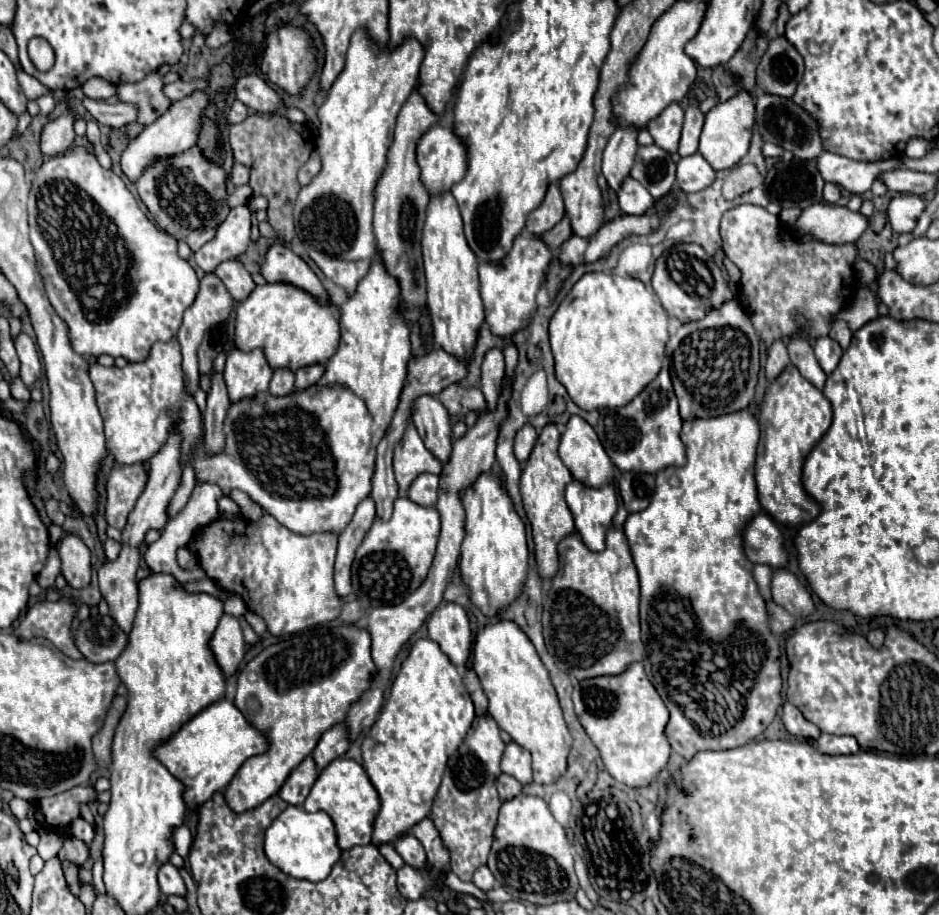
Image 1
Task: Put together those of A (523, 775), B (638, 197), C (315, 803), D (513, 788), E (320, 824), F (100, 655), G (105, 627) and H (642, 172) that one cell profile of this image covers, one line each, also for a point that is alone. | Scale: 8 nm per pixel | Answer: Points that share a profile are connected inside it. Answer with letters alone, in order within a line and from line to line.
A
B
C
D
E
F G
H

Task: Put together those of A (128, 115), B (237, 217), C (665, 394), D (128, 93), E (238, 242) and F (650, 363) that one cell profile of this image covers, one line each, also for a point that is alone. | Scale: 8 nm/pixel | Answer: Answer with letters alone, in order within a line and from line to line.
A
B E
C
D
F

